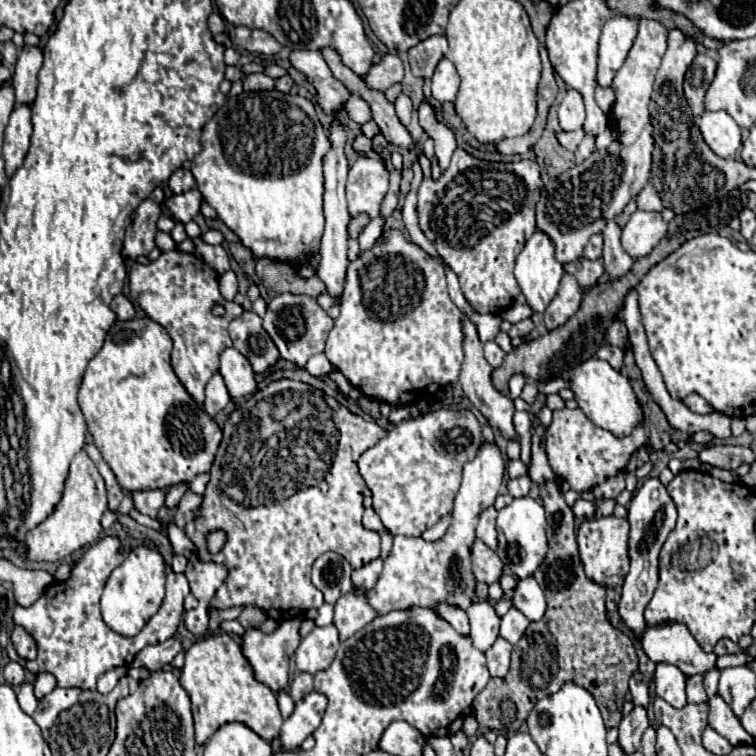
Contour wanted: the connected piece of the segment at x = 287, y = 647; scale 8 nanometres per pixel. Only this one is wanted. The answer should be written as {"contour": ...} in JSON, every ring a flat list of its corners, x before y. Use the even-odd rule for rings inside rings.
{"contour":[[290,619,290,621,284,621,272,633,264,633,260,627,252,625,252,627,246,627,246,631,242,635,242,653,248,659,248,663,252,665,256,681,260,681,262,685,270,687,274,693,280,693,280,691,288,693,288,687,290,687,290,677,288,677,288,665,290,663,288,661,294,655,298,643,300,643,298,627,300,627,300,621,298,619]]}

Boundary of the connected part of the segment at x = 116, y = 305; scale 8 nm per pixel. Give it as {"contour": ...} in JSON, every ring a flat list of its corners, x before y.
{"contour":[[116,295,116,297,112,299,110,309,118,315,118,319,120,319,120,321,128,321,128,319,132,319,132,317,136,315,134,305,132,305,124,295]]}

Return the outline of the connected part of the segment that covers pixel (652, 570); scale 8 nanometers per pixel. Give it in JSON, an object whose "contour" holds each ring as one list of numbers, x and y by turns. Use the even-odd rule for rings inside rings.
{"contour":[[648,477,644,485,634,493,630,505,628,505,628,521,630,521,630,537,628,537,628,559,630,559,630,571,622,585,622,597,618,603,618,611,622,621,636,633,640,639,640,633,646,627,644,621,644,609,658,585,658,553,668,537,668,533,676,527,678,511,668,495,666,487,656,477]]}

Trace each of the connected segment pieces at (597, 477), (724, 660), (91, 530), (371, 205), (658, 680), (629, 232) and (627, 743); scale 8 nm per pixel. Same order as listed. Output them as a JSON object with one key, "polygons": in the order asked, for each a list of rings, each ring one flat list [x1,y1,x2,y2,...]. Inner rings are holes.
{"polygons":[[[576,407,576,409,558,409,552,415,552,423,546,429,546,455,552,471,560,477,564,477,574,491,588,491,596,487,598,483,604,483,606,479,618,475,630,461,632,453,638,451,642,445,646,445,650,437,650,425,646,419,642,419,630,435,626,437,616,437,606,429,596,427,586,413]],[[738,653,738,655,722,655,716,659,716,667,718,669,726,669,726,667,732,667,732,665,742,665,748,661,748,655,746,653]],[[80,451,70,463,70,471,64,481,64,493,58,505,54,507,54,511,36,529,30,529,24,535,22,543,26,545,26,551,22,557,28,561,52,561,52,563,70,557,72,553,94,543,100,537,102,533,100,521,106,509,108,509,108,499,106,499,104,479,98,473,92,459,88,457,88,453]],[[358,159,346,181,346,201,352,217,366,213,370,219,380,215,380,203,389,188,389,171,378,159]],[[658,663,656,673,654,673,654,683,656,683,656,695,666,699,672,707,682,709,686,705,686,675,668,663]],[[636,209,622,229,622,245,632,259,644,257,666,235,666,229,668,223,662,219,662,213]],[[634,705,634,709,622,717,618,731,618,743,626,753,634,753,636,749,640,749,640,739,644,729,648,727,648,713,642,705]]]}

